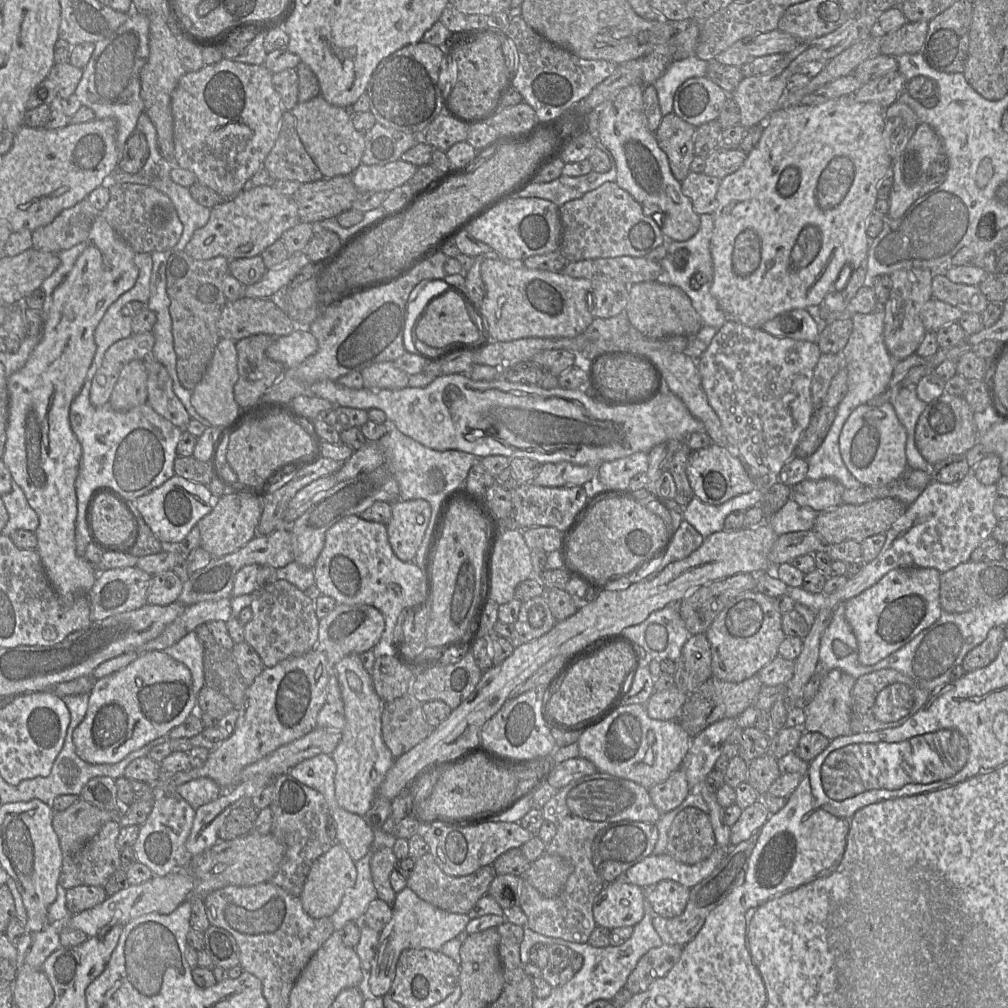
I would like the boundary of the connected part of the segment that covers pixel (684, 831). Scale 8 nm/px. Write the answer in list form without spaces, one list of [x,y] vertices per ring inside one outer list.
[[[687,807],[677,814],[670,827],[667,854],[681,863],[693,865],[707,859],[716,848],[707,813]]]

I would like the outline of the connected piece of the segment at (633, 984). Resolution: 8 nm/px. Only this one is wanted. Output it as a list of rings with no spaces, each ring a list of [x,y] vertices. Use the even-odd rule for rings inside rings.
[[[663,944],[644,954],[629,975],[624,986],[633,995],[646,991],[650,985],[665,976],[678,962],[683,946]]]

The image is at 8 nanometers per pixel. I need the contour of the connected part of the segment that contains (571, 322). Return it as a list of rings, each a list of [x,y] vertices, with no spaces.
[[[486,259],[480,266],[486,295],[480,308],[489,327],[492,341],[509,342],[522,338],[573,338],[584,333],[594,317],[587,308],[586,295],[592,292],[591,280],[572,278],[563,272],[515,268],[502,259]]]

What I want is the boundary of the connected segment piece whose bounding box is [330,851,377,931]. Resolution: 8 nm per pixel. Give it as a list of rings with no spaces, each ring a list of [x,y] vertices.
[[[372,851],[355,862],[356,882],[345,892],[340,906],[330,916],[335,931],[340,931],[348,922],[361,922],[369,903],[377,899],[370,869],[371,858]]]

